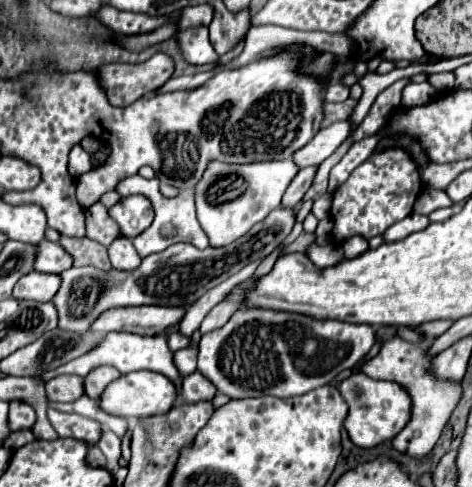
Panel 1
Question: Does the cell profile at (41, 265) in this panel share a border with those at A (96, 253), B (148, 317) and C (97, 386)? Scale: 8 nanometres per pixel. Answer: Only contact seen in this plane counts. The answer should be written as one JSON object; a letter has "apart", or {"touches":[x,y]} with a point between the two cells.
{"A":{"touches":[66,252]},"B":"apart","C":"apart"}

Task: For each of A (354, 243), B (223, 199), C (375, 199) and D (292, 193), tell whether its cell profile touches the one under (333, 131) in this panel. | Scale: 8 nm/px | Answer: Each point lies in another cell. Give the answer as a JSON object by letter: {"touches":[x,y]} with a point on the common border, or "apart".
{"A":"apart","B":{"touches":[295,163]},"C":"apart","D":{"touches":[309,166]}}

